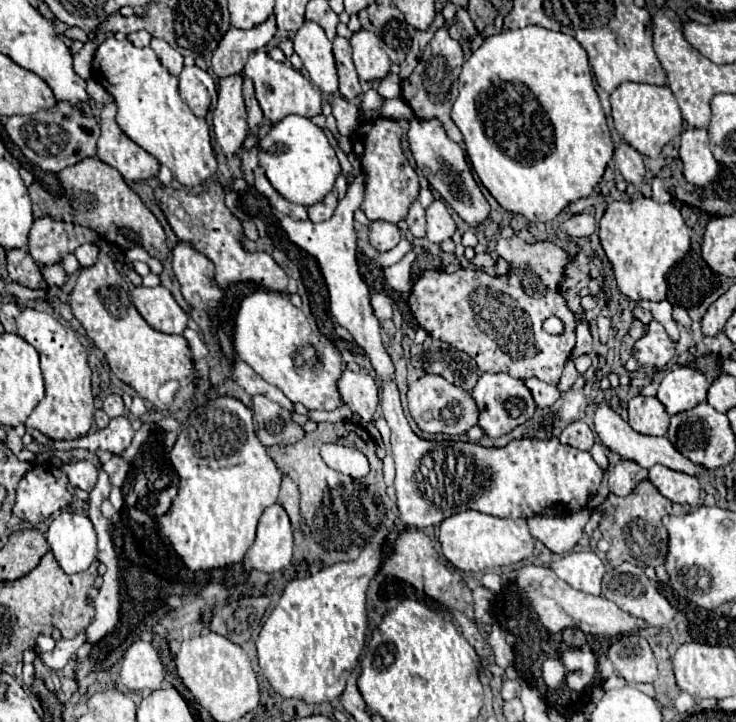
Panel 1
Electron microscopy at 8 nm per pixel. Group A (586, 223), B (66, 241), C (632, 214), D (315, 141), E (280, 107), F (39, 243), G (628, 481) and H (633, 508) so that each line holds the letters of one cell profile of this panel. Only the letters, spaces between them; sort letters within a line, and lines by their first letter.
A
B F
C
D
E
G
H

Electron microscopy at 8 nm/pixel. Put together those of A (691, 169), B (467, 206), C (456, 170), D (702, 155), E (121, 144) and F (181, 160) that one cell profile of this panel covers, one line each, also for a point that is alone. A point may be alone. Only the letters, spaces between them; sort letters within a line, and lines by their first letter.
A D
B C
E
F

